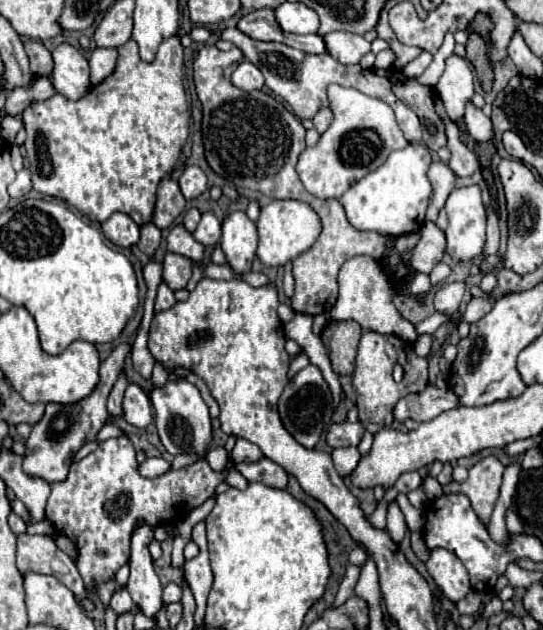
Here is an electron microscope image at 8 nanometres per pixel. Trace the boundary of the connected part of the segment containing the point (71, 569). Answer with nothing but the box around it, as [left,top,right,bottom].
[16,534,94,612]

